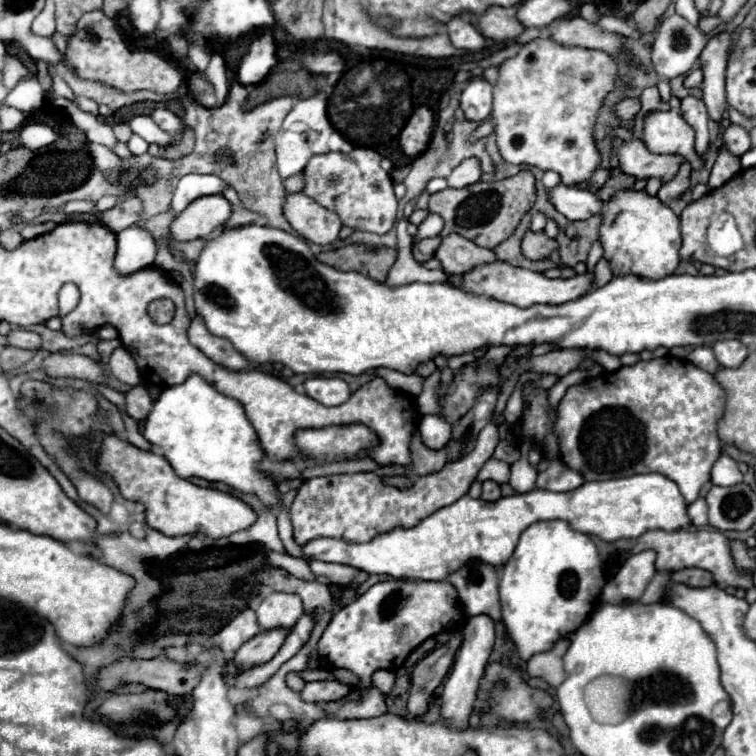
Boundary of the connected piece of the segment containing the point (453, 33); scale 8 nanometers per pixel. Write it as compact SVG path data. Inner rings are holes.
M459 16L451 18L451 22L447 22L445 28L447 28L447 34L449 34L451 44L455 48L461 48L461 50L481 50L485 46L483 34L479 34L479 30L473 24L463 22Z

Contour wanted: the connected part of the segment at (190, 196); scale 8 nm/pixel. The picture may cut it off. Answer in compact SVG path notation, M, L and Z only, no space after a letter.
M187 174L179 180L179 186L173 196L173 210L183 212L193 200L209 194L221 194L229 184L219 176L203 176L203 174Z

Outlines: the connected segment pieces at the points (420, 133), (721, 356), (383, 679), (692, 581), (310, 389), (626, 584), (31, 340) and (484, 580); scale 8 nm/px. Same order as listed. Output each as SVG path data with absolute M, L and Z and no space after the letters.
M419 106L413 110L407 126L399 134L399 144L405 156L417 158L427 150L433 124L435 124L435 114L429 106Z
M719 340L713 344L715 358L723 368L737 368L749 354L749 350L735 340Z
M377 670L373 674L373 686L377 686L383 694L389 694L395 684L395 674L389 670Z
M683 568L673 572L671 576L673 582L683 582L687 586L695 586L695 588L703 588L703 586L711 586L713 584L713 576L707 570L701 568Z
M337 376L307 378L305 390L307 390L307 396L311 396L313 400L317 400L325 406L339 406L339 404L347 402L347 398L351 396L349 384Z
M645 550L627 558L613 580L603 588L603 602L639 600L651 578L655 576L655 550Z
M11 330L7 336L9 346L27 348L27 350L39 350L39 336L29 330Z
M469 560L459 570L451 572L445 582L449 582L463 604L467 616L489 614L493 620L501 618L499 610L499 578L497 570L481 560Z

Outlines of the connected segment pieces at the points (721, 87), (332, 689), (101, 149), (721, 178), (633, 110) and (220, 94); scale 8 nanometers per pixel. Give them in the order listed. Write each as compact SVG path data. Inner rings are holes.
M721 32L717 34L715 38L711 38L705 46L705 50L701 52L699 56L699 66L703 70L703 102L709 110L709 118L715 120L715 122L721 122L721 114L725 112L725 104L727 104L727 98L725 98L725 70L727 70L727 48L729 48L729 38L731 38L731 32Z
M321 680L321 682L305 682L305 686L301 690L301 698L305 702L331 702L331 700L339 700L339 698L347 696L349 692L351 692L351 688L345 684Z
M87 142L90 154L98 168L101 168L107 178L111 178L111 182L117 182L121 176L121 166L119 166L119 158L103 144L95 144L95 142Z
M721 150L719 152L719 158L711 170L711 176L709 176L709 188L715 190L719 186L723 186L723 182L727 182L729 178L733 178L737 172L741 170L741 162L737 156L733 154L727 154L727 150Z
M629 90L629 96L627 98L623 98L619 104L615 104L615 116L619 120L623 120L629 130L633 130L635 116L639 114L639 110L641 110L641 100L637 96L633 96L631 90Z
M213 56L207 70L205 70L205 76L209 78L209 82L213 84L215 88L215 96L219 100L219 104L225 102L227 94L229 94L229 82L227 82L227 74L225 74L225 64L223 64L223 58L221 56Z

